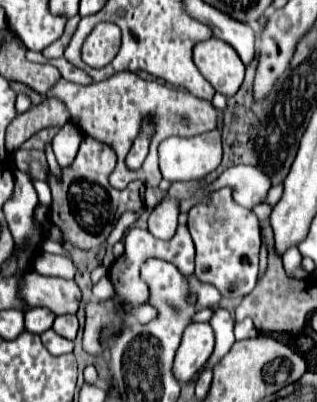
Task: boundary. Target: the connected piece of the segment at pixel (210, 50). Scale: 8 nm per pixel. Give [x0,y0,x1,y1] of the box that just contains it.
[193,37,245,97]

